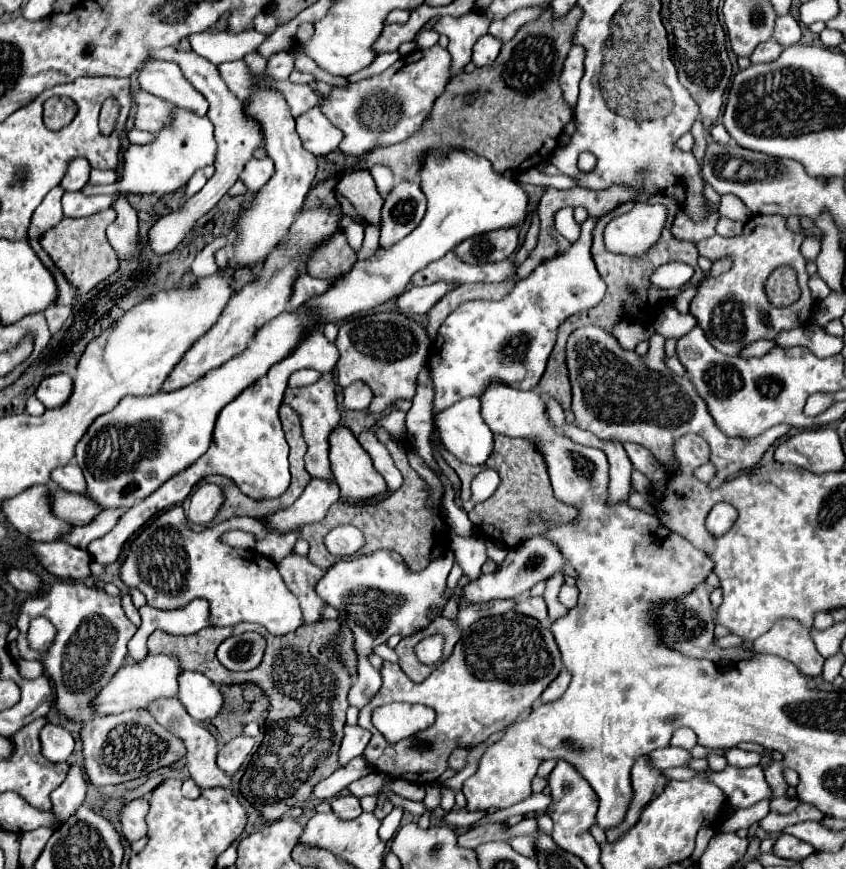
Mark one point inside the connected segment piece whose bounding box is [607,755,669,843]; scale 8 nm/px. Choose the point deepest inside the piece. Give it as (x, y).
(645, 778)

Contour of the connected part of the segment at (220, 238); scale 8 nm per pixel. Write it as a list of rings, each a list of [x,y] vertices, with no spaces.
[[[217,235],[217,239],[213,239],[213,243],[207,245],[207,247],[195,257],[195,261],[193,261],[193,265],[191,265],[193,273],[195,273],[197,277],[207,277],[207,275],[217,273],[219,267],[217,267],[217,263],[215,263],[213,253],[215,253],[217,249],[225,247],[225,245],[227,245],[227,235]]]

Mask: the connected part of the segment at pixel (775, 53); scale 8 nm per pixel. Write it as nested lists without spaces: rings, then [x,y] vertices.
[[[769,39],[769,41],[761,43],[749,59],[751,59],[751,63],[769,63],[769,61],[775,61],[781,55],[781,51],[783,51],[783,47],[775,39]]]

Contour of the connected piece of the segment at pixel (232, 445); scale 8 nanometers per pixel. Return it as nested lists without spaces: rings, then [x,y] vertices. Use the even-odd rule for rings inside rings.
[[[313,327],[305,335],[303,343],[299,343],[299,347],[291,353],[291,359],[285,359],[283,363],[277,363],[275,367],[271,367],[271,371],[263,379],[259,379],[251,387],[247,387],[247,391],[243,391],[239,397],[235,397],[219,413],[215,429],[213,429],[211,447],[191,467],[187,467],[179,475],[173,475],[153,495],[149,495],[147,499],[143,499],[137,505],[133,505],[131,509],[127,509],[125,515],[119,519],[119,523],[107,535],[89,543],[87,551],[91,553],[91,557],[101,565],[115,563],[121,557],[125,543],[151,517],[165,511],[167,507],[183,503],[185,497],[191,493],[193,485],[207,475],[229,477],[241,489],[243,495],[257,499],[257,501],[281,497],[287,491],[289,481],[291,481],[289,461],[287,461],[289,445],[285,441],[281,421],[279,421],[279,407],[281,407],[283,391],[287,389],[287,379],[291,373],[295,373],[299,369],[315,369],[319,373],[331,373],[331,371],[335,371],[337,361],[339,361],[337,347],[323,337],[321,327]]]

